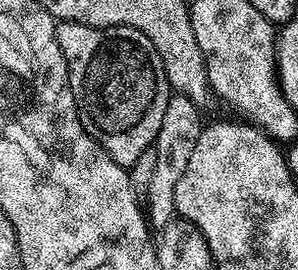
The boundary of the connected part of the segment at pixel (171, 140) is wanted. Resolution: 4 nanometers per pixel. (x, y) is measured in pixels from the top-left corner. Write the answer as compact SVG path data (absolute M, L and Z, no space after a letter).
M179 95L169 96L166 103L166 115L162 115L162 127L158 127L154 146L154 175L146 190L146 220L153 230L159 231L177 216L174 203L174 190L178 188L178 179L186 171L186 163L190 163L190 155L194 152L194 143L198 143L198 135L202 128L201 110L190 99Z

